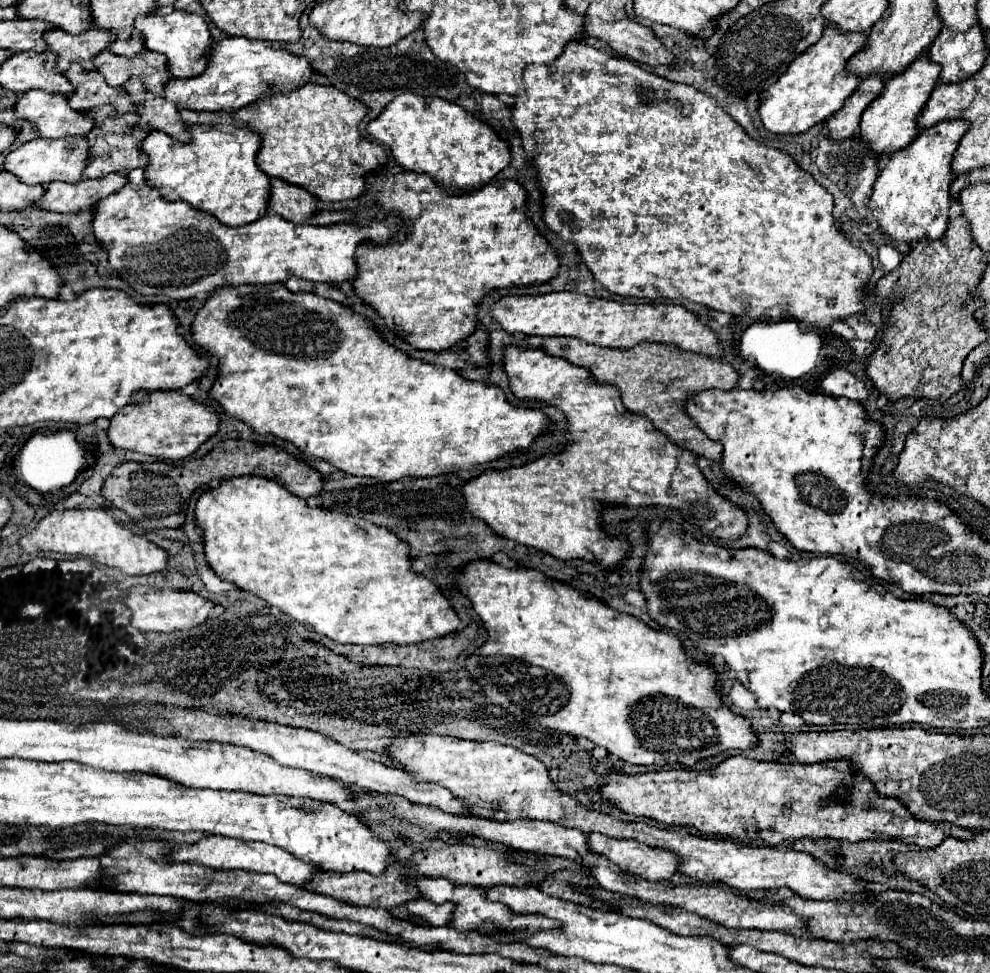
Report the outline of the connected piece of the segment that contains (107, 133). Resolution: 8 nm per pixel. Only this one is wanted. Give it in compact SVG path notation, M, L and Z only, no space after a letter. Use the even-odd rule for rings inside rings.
M128 112L128 114L122 114L118 118L110 118L106 120L102 126L94 126L90 130L90 134L86 136L88 140L88 146L90 146L90 152L88 152L88 162L86 162L86 168L84 168L84 178L104 178L108 176L110 172L118 172L118 174L128 174L130 170L134 168L144 168L148 158L146 154L142 152L142 140L146 138L146 130L138 130L136 126L132 128L132 122L136 120L136 114ZM120 130L132 130L132 134L120 134ZM100 146L102 154L94 154L94 148Z

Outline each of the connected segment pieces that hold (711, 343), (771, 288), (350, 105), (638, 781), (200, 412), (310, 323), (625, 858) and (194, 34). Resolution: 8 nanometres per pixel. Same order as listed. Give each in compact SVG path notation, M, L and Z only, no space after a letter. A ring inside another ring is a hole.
M550 292L538 296L504 296L490 306L490 316L506 332L534 336L574 336L588 344L610 348L632 348L638 342L664 342L682 350L718 356L716 334L692 312L678 304L622 304L616 300L590 298L576 292Z
M570 42L568 46L564 46L564 52L556 58L556 62L552 66L528 66L524 68L524 74L522 74L522 82L524 82L524 90L526 94L518 94L516 96L516 102L514 106L510 108L512 110L512 124L514 128L518 130L520 134L520 140L522 140L522 148L524 152L528 154L534 170L536 170L536 180L538 180L538 188L542 192L542 220L544 224L556 234L560 236L562 240L566 242L572 242L576 248L578 248L578 254L582 256L584 264L588 266L588 270L592 272L594 280L600 282L604 288L608 288L612 294L622 294L622 296L636 296L636 298L686 298L690 302L696 302L696 304L702 304L702 306L708 306L708 308L714 308L718 312L728 312L732 316L750 316L754 320L798 320L798 322L806 322L806 324L812 324L816 328L828 328L834 320L844 320L846 316L852 316L852 314L858 314L862 310L862 304L860 304L860 298L862 298L862 292L864 292L864 286L868 284L870 276L872 276L872 264L870 264L870 256L860 250L860 248L854 248L850 244L850 240L844 236L844 232L840 232L838 228L834 228L834 218L832 218L832 196L804 170L800 170L796 166L796 162L786 154L786 152L780 152L780 150L772 150L772 148L766 148L758 142L754 142L752 138L748 138L748 134L742 130L742 126L738 122L734 122L718 104L714 98L706 96L704 92L692 88L692 86L686 86L686 84L676 84L676 82L670 82L666 78L660 78L652 72L646 72L644 68L640 68L638 64L630 62L630 60L624 60L624 58L616 58L614 54L608 54L608 52L602 52L602 50L596 50L584 42Z
M308 82L290 92L270 92L264 98L252 102L250 106L236 110L232 118L242 122L260 136L262 146L256 154L256 164L264 174L302 186L324 204L330 204L330 202L354 200L360 194L364 194L366 190L364 176L386 162L384 148L372 140L364 140L358 132L358 122L364 118L366 112L368 108L362 102L340 92L338 88Z
M730 756L722 760L718 766L710 770L654 770L644 774L622 774L614 772L608 780L600 780L598 794L604 804L612 804L626 814L646 816L662 824L676 826L694 826L704 836L728 836L738 844L748 844L754 840L762 840L766 844L780 844L782 840L794 840L804 836L820 836L820 838L842 838L848 842L870 840L870 838L906 838L908 844L918 844L920 848L934 848L946 836L954 838L972 838L972 830L956 828L950 824L928 824L912 818L912 814L894 798L880 798L874 792L872 782L862 776L852 776L850 764L846 760L832 762L816 762L816 764L782 764L782 762L758 762L744 756ZM838 786L848 786L850 800L846 804L832 802L822 806L822 802L834 794Z
M136 392L136 402L124 406L108 426L108 440L114 448L126 448L166 460L182 460L198 450L218 430L218 414L180 392Z
M244 284L244 286L216 288L206 298L204 306L198 310L198 314L192 320L192 340L194 340L194 344L198 344L200 348L204 348L206 352L210 352L212 356L218 358L218 376L216 376L216 382L212 384L212 388L208 390L208 398L216 400L228 416L248 424L256 434L272 434L284 442L294 444L304 456L326 460L334 468L338 468L346 474L352 474L352 476L372 476L372 478L378 478L384 482L392 482L402 476L438 476L438 474L446 474L454 468L466 470L476 464L484 464L494 458L500 458L506 452L526 450L532 444L532 440L538 434L546 432L546 428L548 428L548 418L542 412L522 408L522 406L512 406L504 398L504 392L498 386L490 386L490 384L482 384L482 382L468 382L450 368L440 368L440 366L426 364L422 360L408 358L404 352L386 344L382 340L382 336L374 330L374 324L368 322L366 318L354 314L348 306L326 300L314 292L294 294L284 284L268 284L268 286Z
M596 832L588 836L588 850L592 850L596 856L608 858L612 864L620 866L620 870L648 882L670 880L678 866L676 856L672 856L668 850L644 846L636 840L616 840Z
M174 10L172 14L166 14L166 16L148 14L148 16L136 18L134 28L140 32L142 42L148 50L160 52L166 56L166 68L174 78L190 78L194 74L200 74L206 68L204 52L212 46L212 38L206 22L198 14L190 14L186 10Z

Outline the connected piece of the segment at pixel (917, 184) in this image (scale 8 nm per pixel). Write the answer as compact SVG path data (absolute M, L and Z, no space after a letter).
M944 120L932 128L920 132L910 146L892 154L886 168L878 174L868 208L878 222L880 234L890 240L916 244L922 238L938 240L946 232L948 208L950 208L950 184L952 154L958 148L960 138L968 130L966 120Z

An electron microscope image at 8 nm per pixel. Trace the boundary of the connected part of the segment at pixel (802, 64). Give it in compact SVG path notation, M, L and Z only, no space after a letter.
M832 24L826 26L820 42L804 50L804 54L800 54L800 58L796 58L792 66L788 66L782 78L760 102L758 114L764 128L772 134L796 136L810 130L814 124L834 116L858 86L858 78L848 76L844 72L844 66L854 52L864 48L864 44L866 34L840 34Z

